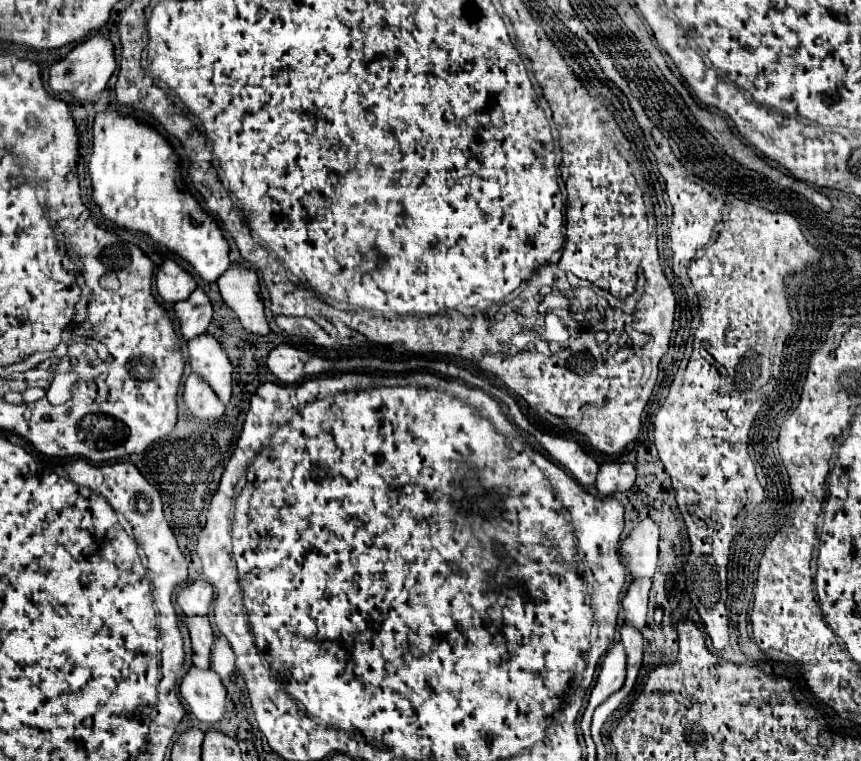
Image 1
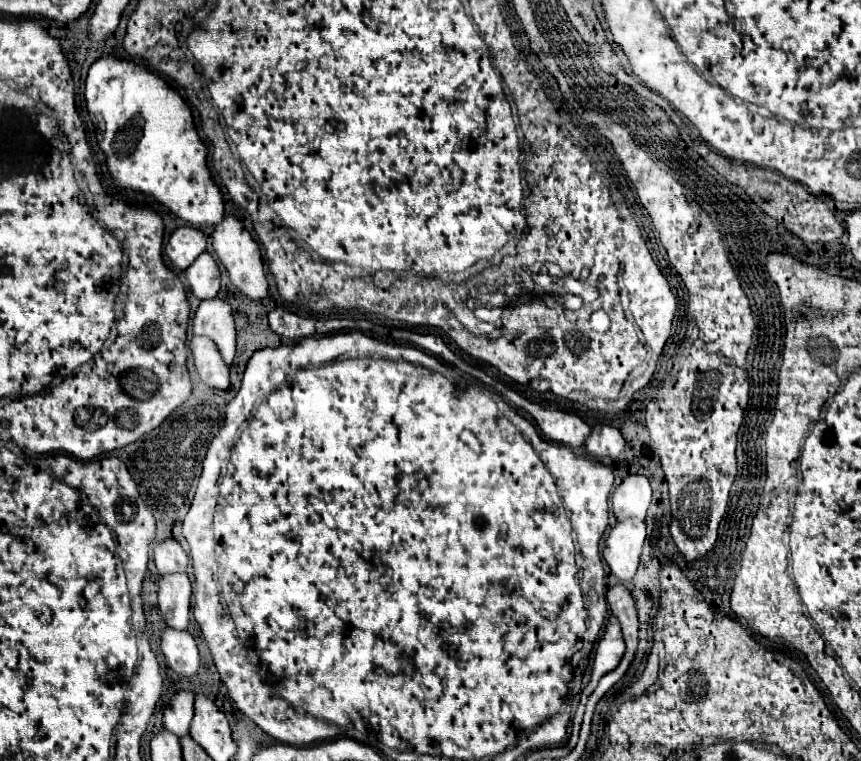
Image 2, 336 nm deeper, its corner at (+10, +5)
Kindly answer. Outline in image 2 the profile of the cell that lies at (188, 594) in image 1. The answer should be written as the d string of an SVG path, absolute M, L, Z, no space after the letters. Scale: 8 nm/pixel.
M166 540L154 548L154 562L160 576L188 572L188 556L176 540Z

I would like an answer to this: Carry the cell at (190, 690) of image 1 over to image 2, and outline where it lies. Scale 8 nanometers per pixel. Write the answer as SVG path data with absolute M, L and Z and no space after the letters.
M166 628L162 634L162 652L168 666L182 678L192 678L200 670L200 654L194 638L186 630Z

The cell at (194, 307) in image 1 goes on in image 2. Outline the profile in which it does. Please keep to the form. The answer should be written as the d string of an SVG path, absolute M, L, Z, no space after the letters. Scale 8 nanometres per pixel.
M202 254L196 258L196 262L186 270L186 280L190 286L190 292L198 300L210 300L216 298L220 290L220 270L210 254Z

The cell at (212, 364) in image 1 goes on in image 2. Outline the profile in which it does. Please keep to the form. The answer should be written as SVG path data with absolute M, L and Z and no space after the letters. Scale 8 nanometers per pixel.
M218 298L204 300L192 318L192 334L210 338L226 364L232 364L236 352L236 330L228 302Z

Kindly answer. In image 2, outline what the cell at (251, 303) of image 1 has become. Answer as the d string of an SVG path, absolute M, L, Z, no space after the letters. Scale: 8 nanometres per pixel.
M234 216L224 218L220 224L216 224L212 234L212 246L216 250L216 256L220 264L228 270L230 282L250 300L262 300L268 296L268 282L264 276L264 264L260 256L260 246L252 240L252 236L244 230L242 222L238 222Z

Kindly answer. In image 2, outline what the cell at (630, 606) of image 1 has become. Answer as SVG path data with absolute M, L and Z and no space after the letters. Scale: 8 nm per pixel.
M630 518L616 524L604 544L604 560L620 584L630 584L640 564L640 552L646 538L646 524Z

